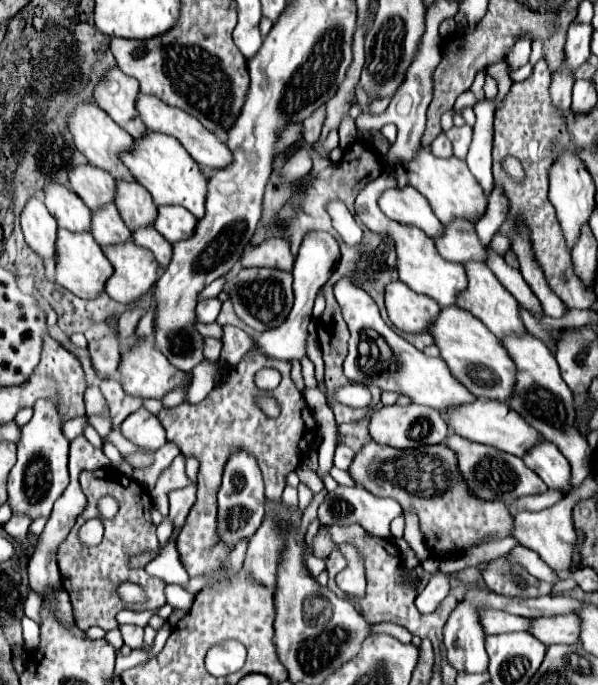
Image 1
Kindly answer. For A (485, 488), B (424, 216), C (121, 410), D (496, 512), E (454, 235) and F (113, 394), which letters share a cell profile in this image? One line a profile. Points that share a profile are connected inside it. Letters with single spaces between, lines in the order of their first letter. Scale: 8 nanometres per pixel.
A
B
C F
D
E

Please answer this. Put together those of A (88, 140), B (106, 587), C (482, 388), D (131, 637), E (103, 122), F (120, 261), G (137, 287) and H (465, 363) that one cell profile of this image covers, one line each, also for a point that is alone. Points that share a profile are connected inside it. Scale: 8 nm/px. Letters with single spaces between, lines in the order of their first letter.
A E
B
C H
D
F G

